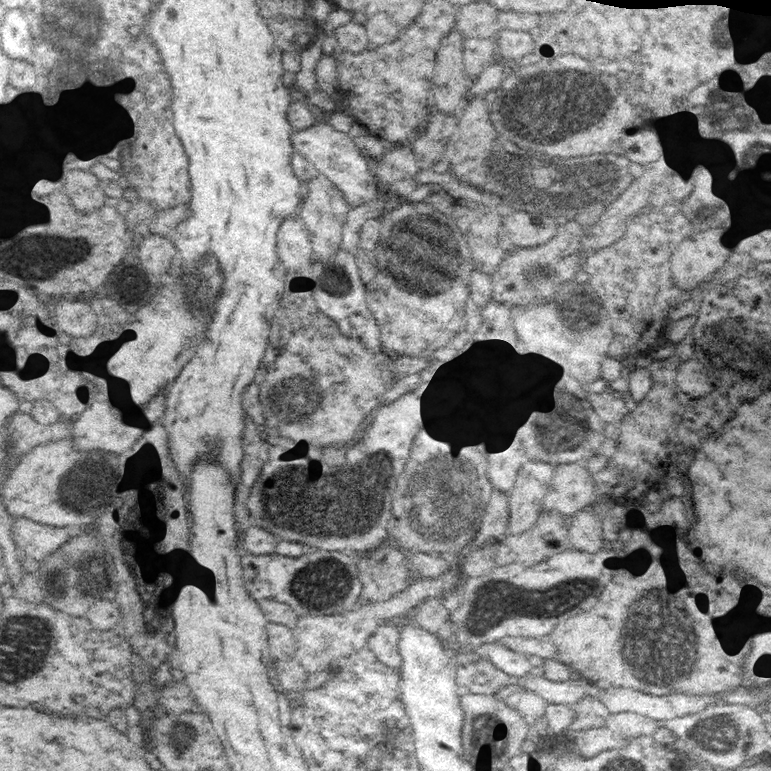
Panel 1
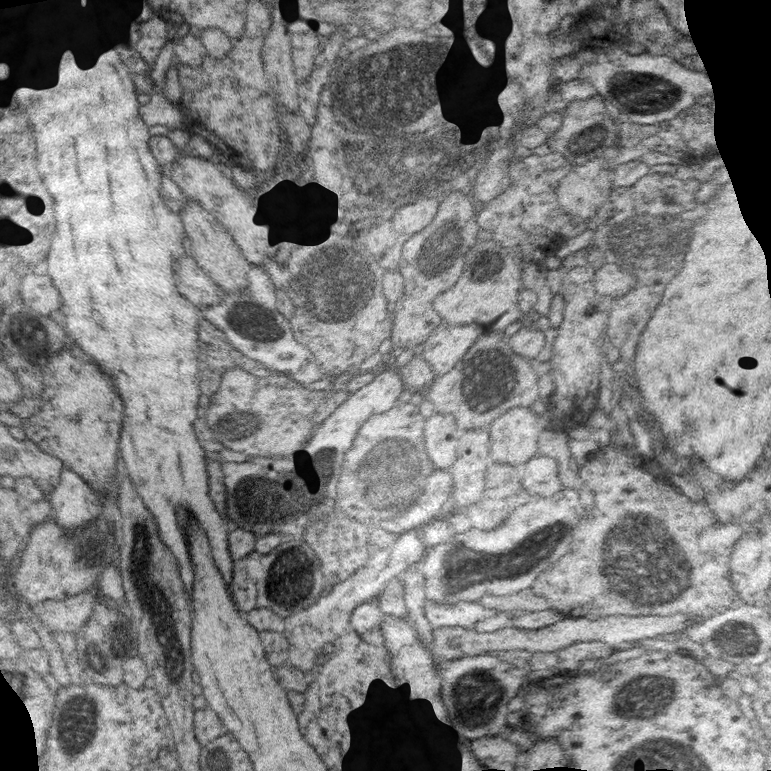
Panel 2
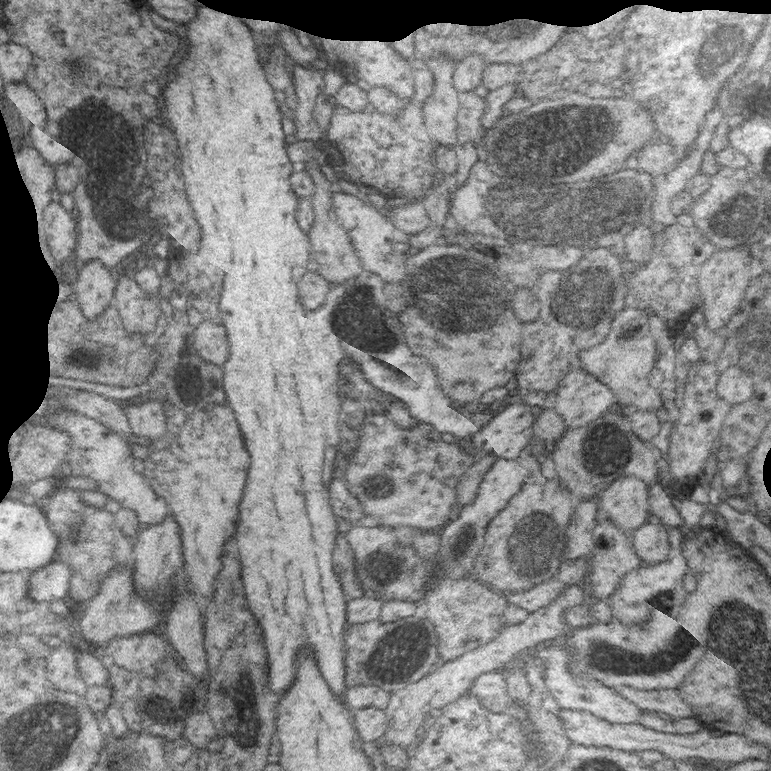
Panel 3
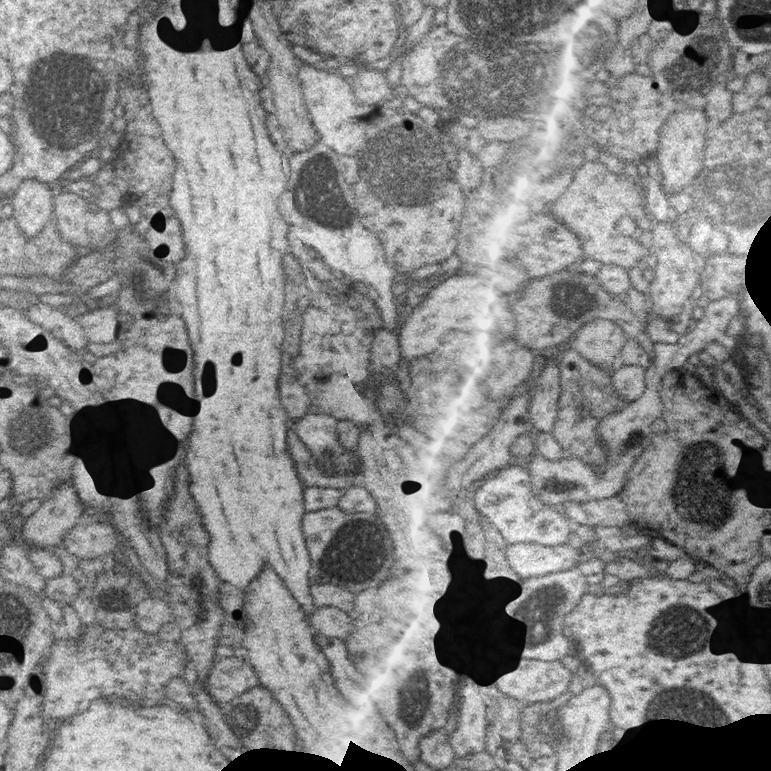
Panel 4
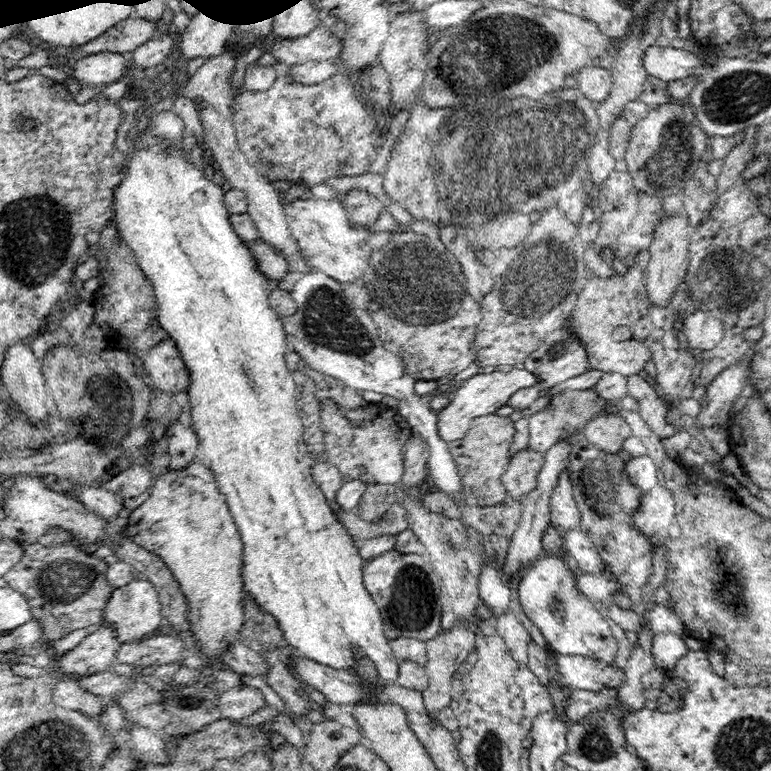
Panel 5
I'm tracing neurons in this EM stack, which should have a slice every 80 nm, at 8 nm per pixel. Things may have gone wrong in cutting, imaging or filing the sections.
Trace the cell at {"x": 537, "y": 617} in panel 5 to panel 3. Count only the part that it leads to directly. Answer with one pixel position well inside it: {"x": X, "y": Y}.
{"x": 570, "y": 693}

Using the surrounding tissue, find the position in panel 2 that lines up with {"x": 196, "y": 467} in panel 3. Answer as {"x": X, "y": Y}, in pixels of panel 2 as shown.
{"x": 74, "y": 425}

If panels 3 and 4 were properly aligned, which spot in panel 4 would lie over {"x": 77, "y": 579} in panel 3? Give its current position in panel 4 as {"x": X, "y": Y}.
{"x": 26, "y": 477}

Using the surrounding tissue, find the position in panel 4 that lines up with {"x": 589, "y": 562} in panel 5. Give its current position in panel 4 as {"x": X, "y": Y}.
{"x": 558, "y": 465}

